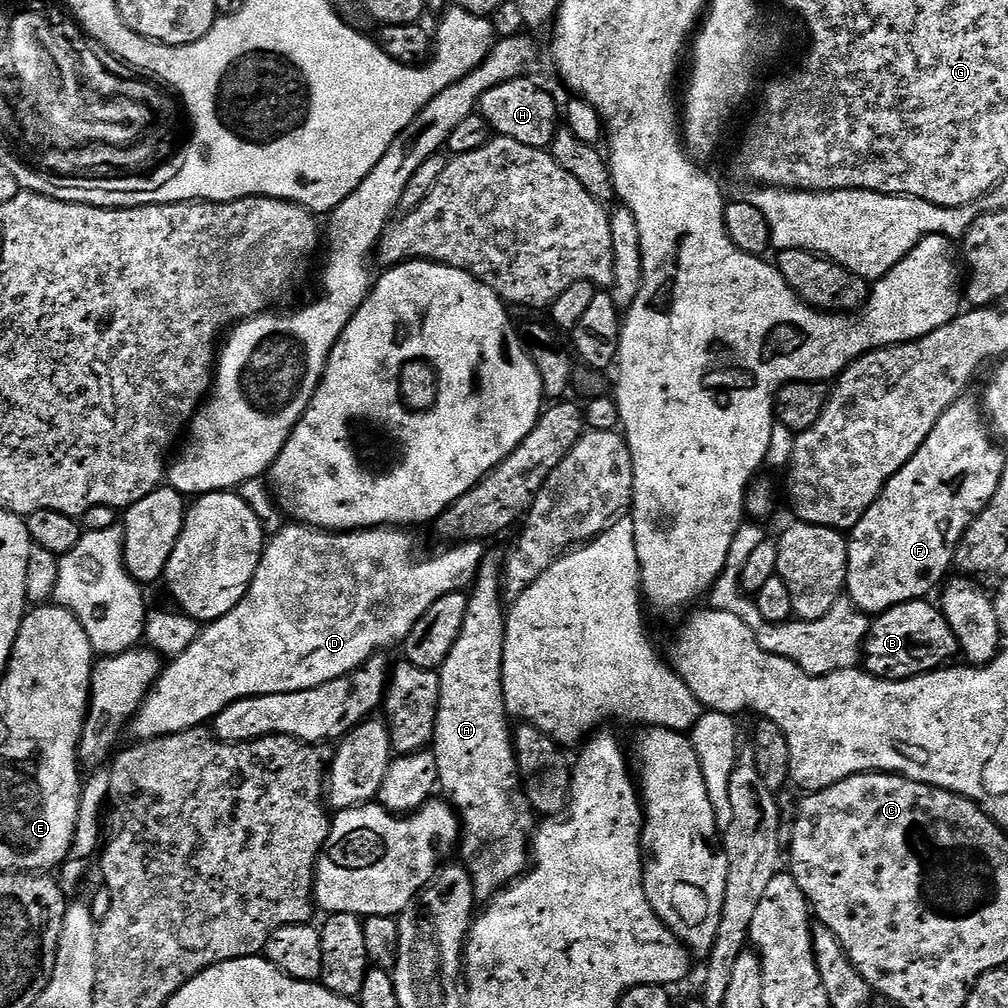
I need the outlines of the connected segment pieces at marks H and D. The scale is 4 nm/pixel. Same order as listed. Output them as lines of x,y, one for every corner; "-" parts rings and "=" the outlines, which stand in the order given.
521,78
502,82
486,94
482,94
478,105
479,115
491,126
493,133
506,138
514,138
514,142
522,142
522,146
534,146
545,150
551,149
552,139
556,137
556,100
544,88
539,88
532,78
=
295,522
289,523
279,534
267,541
260,565
252,579
252,585
248,588
248,593
242,598
242,602
238,602
238,606
234,606
234,610
230,610
230,614
226,614
222,619
211,621
201,631
199,638
189,648
184,649
181,656
169,659
163,665
160,677
152,685
151,690
148,691
148,696
142,702
142,706
132,718
130,732
136,735
135,739
137,741
152,740
155,736
169,736
170,734
185,732
191,728
199,728
215,721
217,714
226,710
226,706
251,696
290,694
291,692
310,690
314,686
322,686
334,678
342,678
346,674
350,674
358,666
365,664
371,656
388,650
384,648
390,647
391,644
403,645
405,638
410,634
410,630
414,630
414,622
418,622
418,618
422,618
422,614
426,614
426,610
430,610
430,606
434,606
434,602
438,602
438,598
451,592
463,592
471,585
472,581
476,579
480,563
484,561
486,555
483,543
456,542
445,547
448,549
438,553
437,556
416,556
416,540
408,532
411,531
400,526
366,528
355,532
329,532
319,528
309,528

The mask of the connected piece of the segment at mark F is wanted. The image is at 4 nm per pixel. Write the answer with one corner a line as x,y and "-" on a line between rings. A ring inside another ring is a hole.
965,394
955,400
938,418
934,430
918,446
918,450
887,482
877,498
866,510
864,517
850,529
848,542
847,599
862,612
879,614
911,600
931,597
931,592
941,587
956,559
956,546
964,531
972,524
978,512
994,498
1002,470
1006,467
1004,456
995,448
994,437
986,423
981,405

